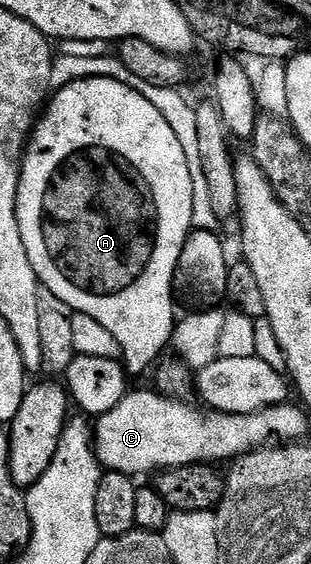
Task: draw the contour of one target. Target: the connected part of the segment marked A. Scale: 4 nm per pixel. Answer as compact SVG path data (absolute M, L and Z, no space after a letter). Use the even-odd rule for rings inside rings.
M88 78L59 88L49 97L40 119L30 133L22 158L18 178L20 238L24 242L28 262L32 262L32 270L38 276L39 285L56 294L56 298L67 304L71 312L88 314L88 318L96 318L100 326L105 326L112 333L112 338L120 342L121 359L131 377L138 376L141 372L149 373L165 353L162 351L165 348L167 351L174 339L174 278L176 279L181 251L191 234L193 223L192 174L188 170L188 158L184 158L184 146L180 146L180 141L172 131L172 126L168 126L164 114L160 114L160 110L156 110L156 106L152 106L152 102L144 98L144 94L112 78Z

